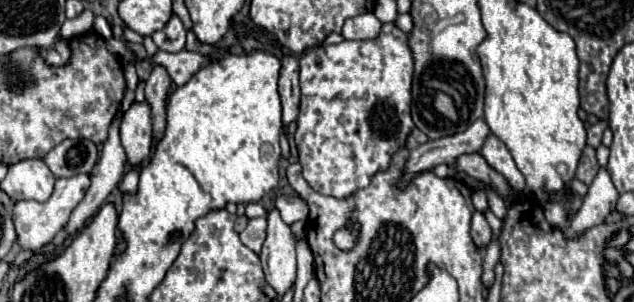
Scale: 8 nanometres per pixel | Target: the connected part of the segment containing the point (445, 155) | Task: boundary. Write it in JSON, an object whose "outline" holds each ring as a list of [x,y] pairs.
{"outline":[[[478,118],[464,132],[444,136],[444,138],[438,138],[438,140],[428,140],[426,144],[416,146],[410,152],[410,158],[406,162],[406,174],[398,182],[398,186],[404,188],[410,182],[412,176],[416,176],[424,170],[432,170],[438,164],[448,164],[448,166],[454,168],[454,162],[460,154],[480,152],[482,144],[484,144],[484,138],[488,134],[490,134],[488,124],[484,122],[484,118]]]}

